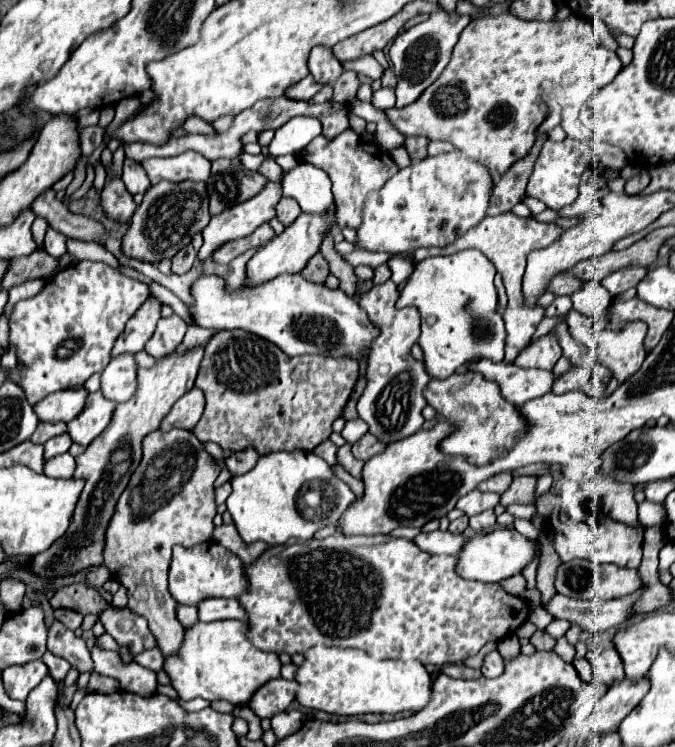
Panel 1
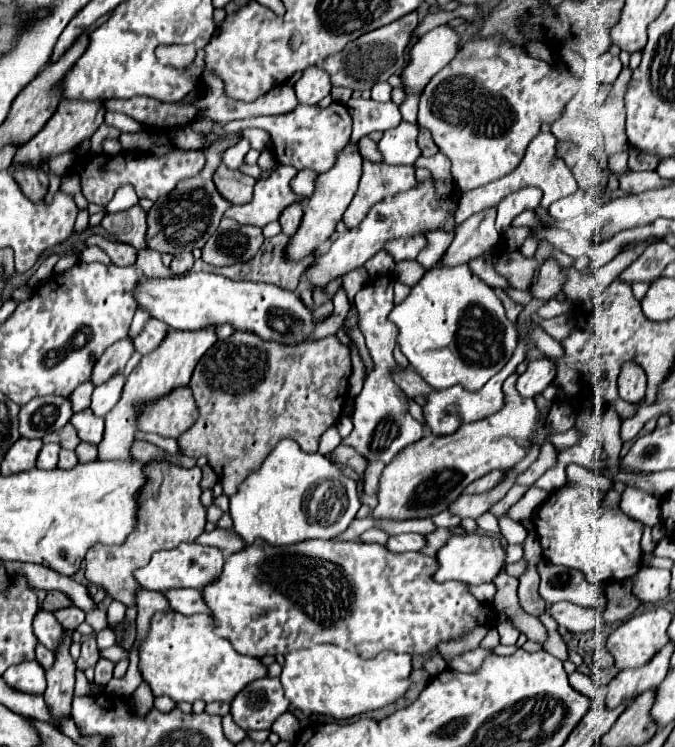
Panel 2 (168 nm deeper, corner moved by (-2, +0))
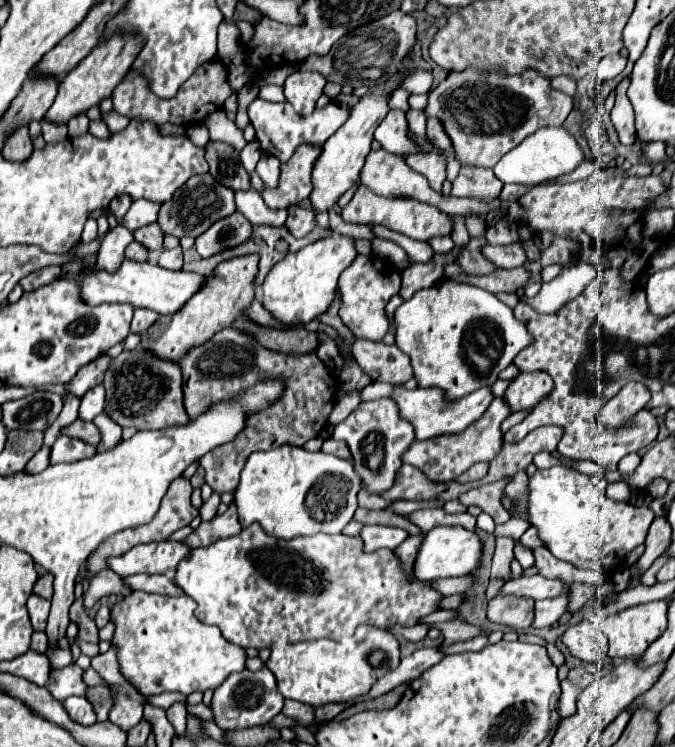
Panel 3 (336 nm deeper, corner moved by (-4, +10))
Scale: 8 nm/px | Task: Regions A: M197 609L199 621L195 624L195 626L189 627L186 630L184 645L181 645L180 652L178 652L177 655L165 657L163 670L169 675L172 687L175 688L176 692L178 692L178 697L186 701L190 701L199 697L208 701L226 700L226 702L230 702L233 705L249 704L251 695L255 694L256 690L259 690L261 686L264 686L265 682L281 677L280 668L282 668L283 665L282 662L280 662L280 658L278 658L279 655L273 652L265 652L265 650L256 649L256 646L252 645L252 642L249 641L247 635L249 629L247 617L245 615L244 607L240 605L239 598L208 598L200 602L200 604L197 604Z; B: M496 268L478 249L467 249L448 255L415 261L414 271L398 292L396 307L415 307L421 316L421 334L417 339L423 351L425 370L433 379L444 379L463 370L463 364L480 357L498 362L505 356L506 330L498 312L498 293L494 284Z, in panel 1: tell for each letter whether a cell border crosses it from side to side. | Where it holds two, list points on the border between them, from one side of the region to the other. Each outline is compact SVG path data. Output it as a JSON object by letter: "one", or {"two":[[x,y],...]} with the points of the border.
{"A":{"two":[[198,621],[209,622],[227,618],[246,621]]},"B":"one"}

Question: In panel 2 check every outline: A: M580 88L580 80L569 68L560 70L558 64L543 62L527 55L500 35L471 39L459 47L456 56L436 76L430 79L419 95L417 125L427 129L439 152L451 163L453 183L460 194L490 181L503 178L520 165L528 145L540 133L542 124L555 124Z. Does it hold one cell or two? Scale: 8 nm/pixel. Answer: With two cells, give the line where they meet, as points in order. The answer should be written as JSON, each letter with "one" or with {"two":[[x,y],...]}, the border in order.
{"A":"one"}

